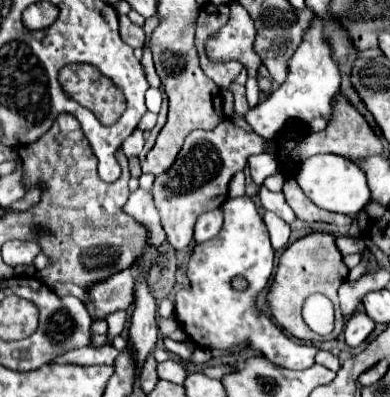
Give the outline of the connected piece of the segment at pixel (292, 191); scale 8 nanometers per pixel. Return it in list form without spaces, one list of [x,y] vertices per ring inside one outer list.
[[[287,179],[285,181],[283,195],[285,195],[289,207],[295,211],[297,219],[301,219],[301,221],[329,221],[329,223],[351,225],[351,217],[349,215],[331,213],[331,211],[325,211],[325,209],[317,207],[305,193],[301,193],[301,189],[299,189],[295,179]]]

